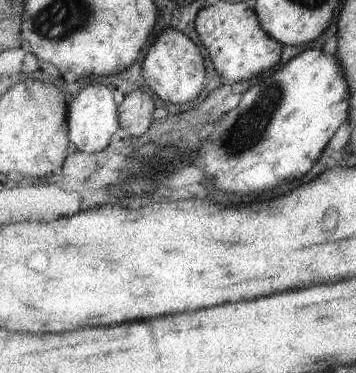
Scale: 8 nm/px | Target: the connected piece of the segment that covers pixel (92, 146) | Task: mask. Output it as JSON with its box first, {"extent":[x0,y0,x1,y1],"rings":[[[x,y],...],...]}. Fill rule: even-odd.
{"extent":[71,81,123,155],"rings":[[[91,81],[87,89],[83,89],[71,103],[71,141],[77,145],[79,151],[89,155],[99,155],[109,149],[113,135],[123,127],[121,113],[119,113],[113,89],[99,85],[97,81]]]}

